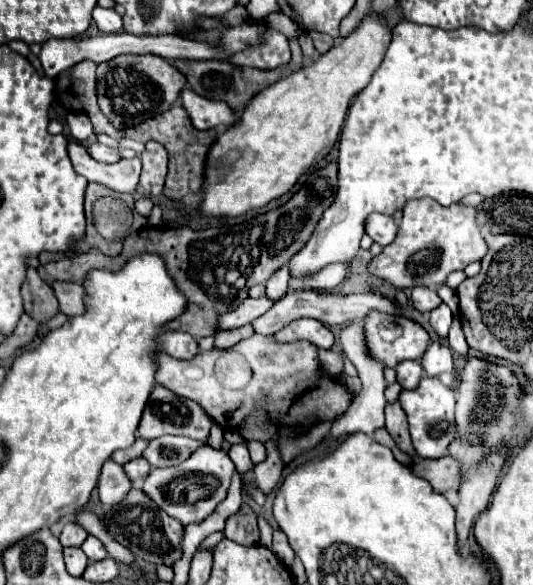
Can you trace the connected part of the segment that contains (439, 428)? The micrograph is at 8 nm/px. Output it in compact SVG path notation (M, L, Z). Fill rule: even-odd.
M423 377L413 391L401 391L399 403L409 419L409 433L415 453L423 459L439 459L447 455L447 447L455 441L455 395L437 377Z

